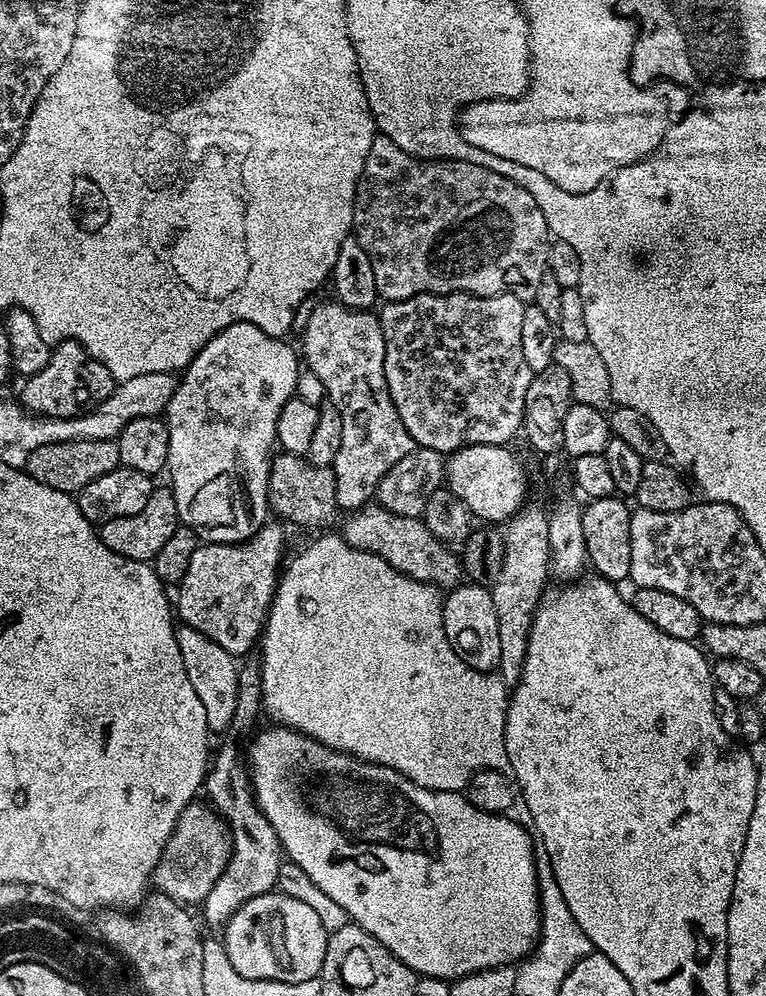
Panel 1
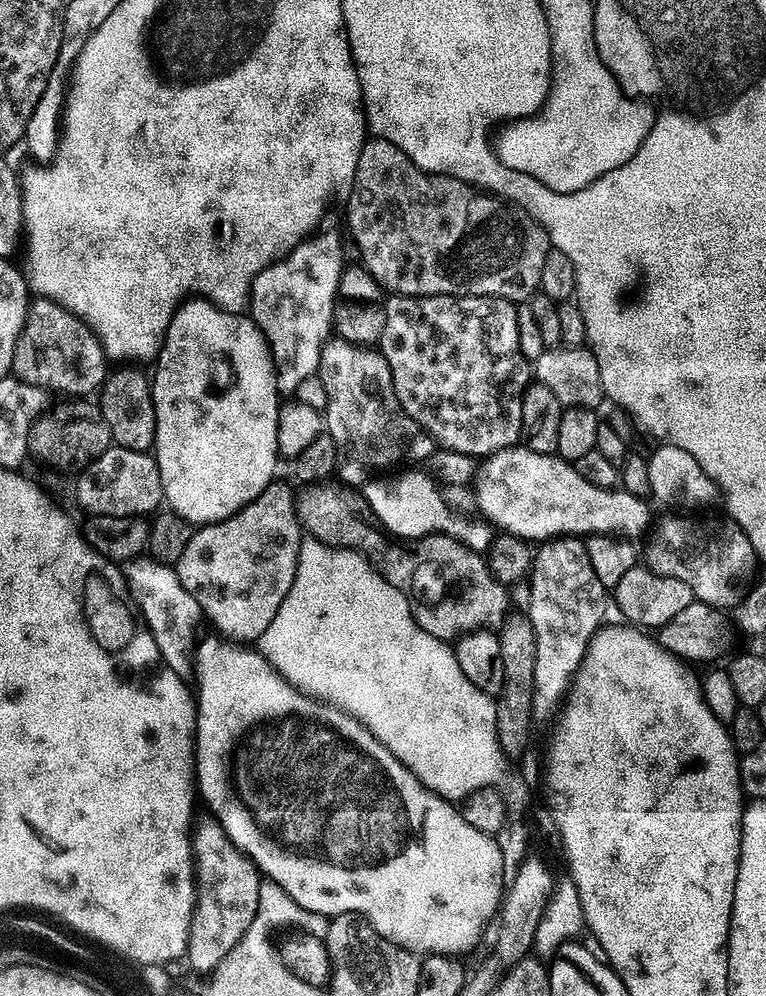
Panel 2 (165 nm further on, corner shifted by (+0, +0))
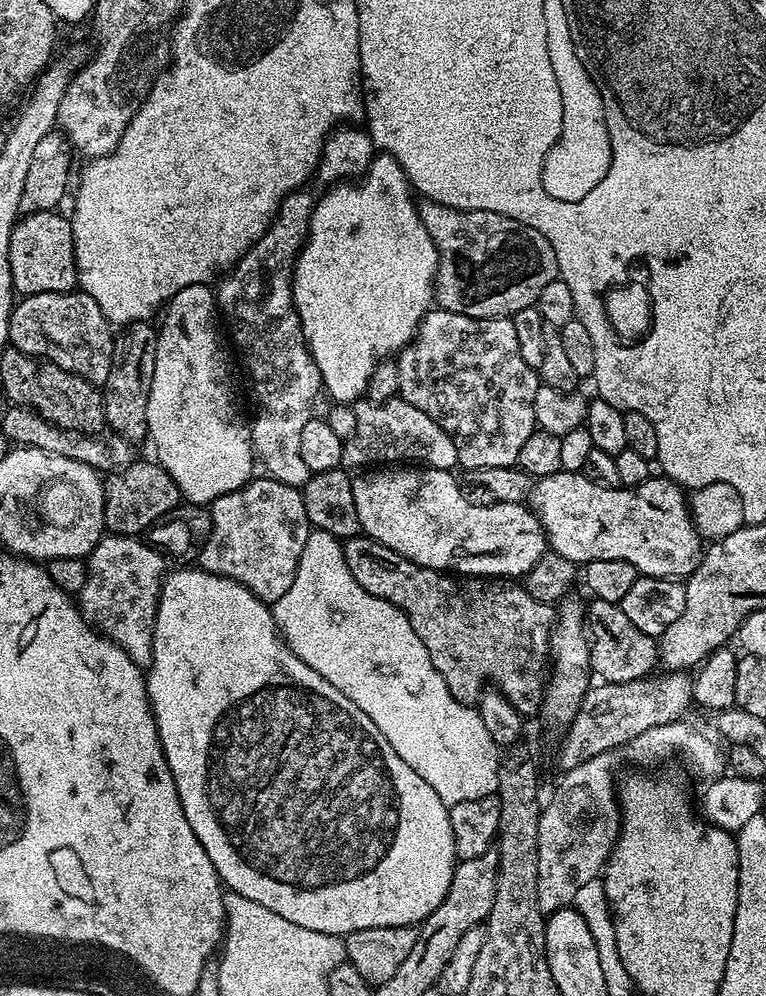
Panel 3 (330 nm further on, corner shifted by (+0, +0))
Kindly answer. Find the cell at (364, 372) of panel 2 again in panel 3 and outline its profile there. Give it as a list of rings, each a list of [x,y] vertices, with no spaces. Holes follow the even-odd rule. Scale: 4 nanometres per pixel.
[[[361,398],[355,401],[354,413],[357,429],[352,437],[343,441],[340,450],[340,462],[345,469],[392,466],[397,462],[411,462],[416,466],[438,470],[452,470],[457,467],[458,450],[454,442],[448,437],[446,430],[442,430],[438,422],[426,418],[426,414],[418,410],[418,406],[410,406],[410,402],[399,398],[382,403]]]

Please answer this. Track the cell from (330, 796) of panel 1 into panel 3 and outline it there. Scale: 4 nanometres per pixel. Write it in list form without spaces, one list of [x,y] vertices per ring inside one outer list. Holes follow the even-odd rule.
[[[199,566],[180,568],[177,572],[169,571],[160,586],[160,601],[152,635],[152,663],[146,669],[146,679],[148,681],[148,701],[152,703],[152,716],[156,719],[158,738],[162,750],[166,754],[166,762],[170,766],[174,786],[178,790],[182,810],[186,814],[186,822],[190,822],[190,830],[194,830],[198,842],[202,842],[202,850],[206,850],[206,854],[210,854],[210,862],[214,862],[214,870],[220,875],[220,883],[227,891],[242,894],[242,898],[250,898],[250,902],[258,902],[258,906],[266,906],[270,910],[274,910],[274,914],[282,914],[282,918],[286,918],[286,922],[294,922],[294,926],[306,926],[306,930],[318,930],[322,934],[334,934],[341,938],[347,936],[349,932],[363,928],[416,926],[430,914],[434,914],[434,910],[438,910],[438,906],[446,898],[446,890],[450,886],[458,863],[454,850],[454,834],[450,830],[448,821],[449,805],[442,803],[438,794],[434,794],[434,786],[430,786],[430,782],[426,782],[426,778],[422,778],[414,770],[410,770],[410,766],[406,766],[406,762],[402,762],[402,758],[398,758],[394,746],[390,746],[390,742],[386,742],[382,730],[378,730],[378,726],[374,726],[374,722],[370,722],[370,718],[366,714],[362,714],[362,710],[358,710],[358,706],[354,706],[354,702],[350,702],[350,698],[346,698],[346,694],[342,694],[342,690],[338,690],[338,686],[330,686],[330,682],[326,682],[326,678],[322,678],[322,674],[318,674],[318,670],[310,670],[310,666],[306,666],[306,662],[302,662],[302,658],[298,658],[298,654],[294,654],[288,649],[284,637],[280,635],[280,629],[276,626],[276,619],[272,617],[271,607],[250,590],[246,590],[246,586],[225,576],[205,572]]]

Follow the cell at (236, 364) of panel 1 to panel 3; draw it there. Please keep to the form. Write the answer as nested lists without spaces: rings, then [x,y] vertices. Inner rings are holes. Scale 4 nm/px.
[[[195,284],[186,286],[186,290],[178,290],[178,294],[168,300],[163,316],[164,325],[159,325],[156,333],[154,382],[150,382],[150,402],[146,402],[147,439],[156,447],[155,463],[174,478],[181,497],[187,503],[208,506],[213,500],[222,498],[222,494],[230,494],[253,479],[252,430],[246,420],[244,424],[236,405],[232,364],[220,337],[221,325],[215,324],[218,305],[213,289],[208,284]]]

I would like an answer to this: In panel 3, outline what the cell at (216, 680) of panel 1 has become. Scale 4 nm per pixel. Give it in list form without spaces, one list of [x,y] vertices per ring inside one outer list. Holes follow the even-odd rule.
[[[105,534],[87,557],[88,577],[78,594],[84,619],[112,640],[140,669],[152,663],[152,635],[160,601],[160,586],[166,575],[165,557],[151,544],[135,536]]]

